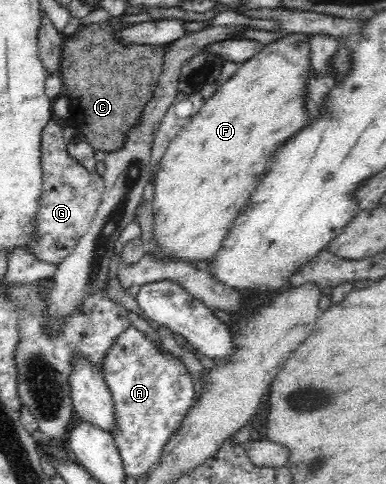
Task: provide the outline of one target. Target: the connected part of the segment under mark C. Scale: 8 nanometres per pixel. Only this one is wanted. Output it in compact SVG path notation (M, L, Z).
M89 25L83 27L77 37L69 36L64 43L60 59L60 73L63 95L69 98L70 118L85 135L88 145L95 151L109 153L119 150L124 145L126 134L131 125L135 125L141 117L141 109L151 100L152 93L160 81L163 55L167 51L165 45L122 45L114 41L116 32L123 29L119 25Z

